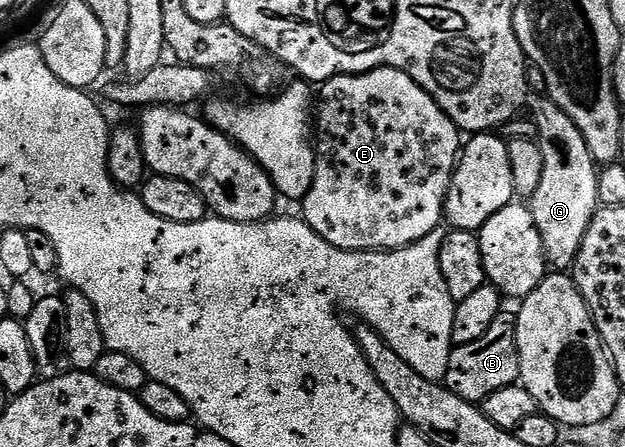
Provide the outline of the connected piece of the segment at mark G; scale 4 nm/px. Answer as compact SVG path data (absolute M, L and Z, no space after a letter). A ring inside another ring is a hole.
M533 90L533 100L525 103L528 115L536 121L540 132L544 170L540 184L529 198L527 207L535 218L535 226L541 235L545 259L554 269L569 270L573 267L573 259L579 254L579 246L583 242L583 234L587 234L587 226L599 207L597 203L598 165L591 158L591 150L587 150L587 142L583 134L579 134L579 126L567 118L567 114L549 99L548 95Z

